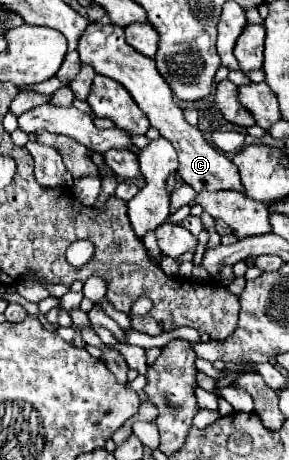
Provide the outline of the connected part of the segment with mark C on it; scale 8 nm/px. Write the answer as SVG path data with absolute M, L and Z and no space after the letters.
M90 23L86 27L86 31L82 33L82 37L78 39L76 50L80 53L80 61L94 67L94 71L98 75L110 77L110 79L118 81L120 85L124 85L126 91L136 101L136 105L146 113L152 127L156 127L160 131L160 135L174 145L174 149L180 157L178 173L184 179L184 183L188 183L196 193L228 191L228 189L242 191L242 187L238 183L238 167L234 167L234 163L224 153L220 153L210 143L206 143L206 139L202 137L198 127L192 127L190 123L184 121L182 109L174 103L174 95L172 95L168 83L158 73L154 59L146 59L142 53L134 51L126 43L124 31L120 27L114 27L112 23L108 23L108 25Z

